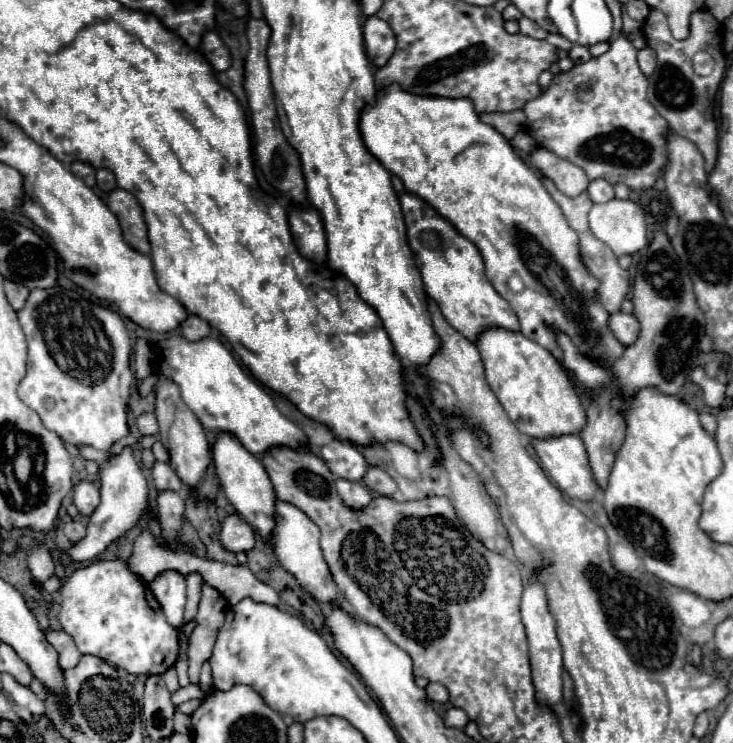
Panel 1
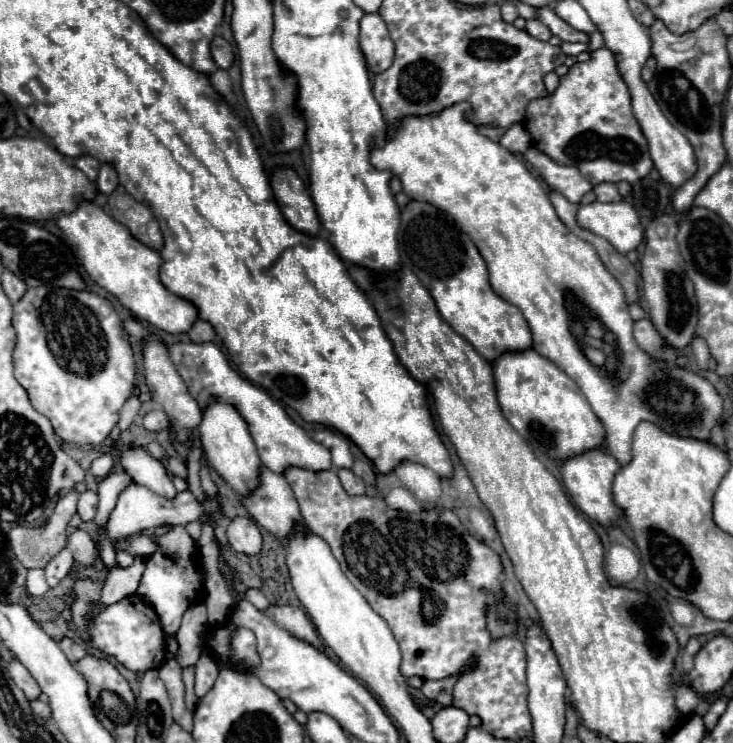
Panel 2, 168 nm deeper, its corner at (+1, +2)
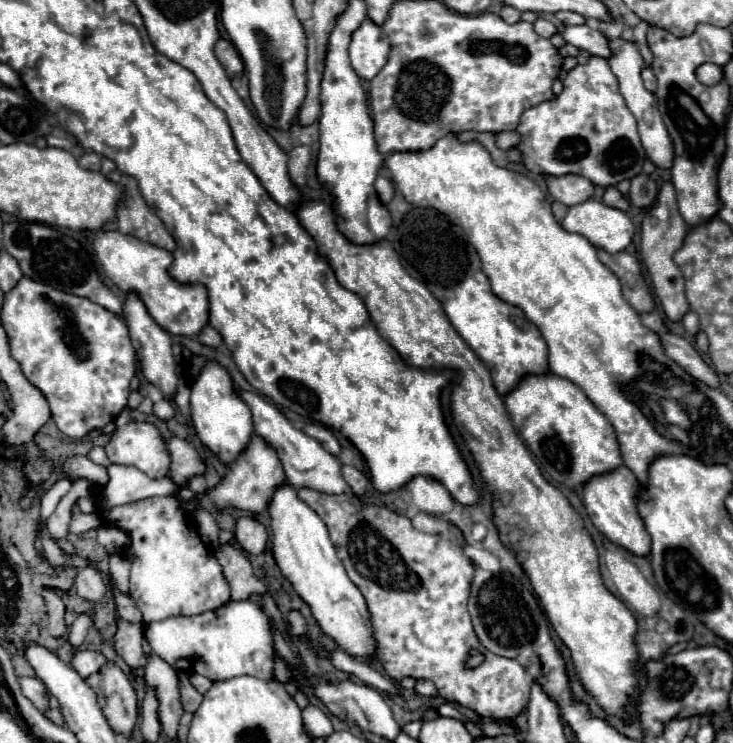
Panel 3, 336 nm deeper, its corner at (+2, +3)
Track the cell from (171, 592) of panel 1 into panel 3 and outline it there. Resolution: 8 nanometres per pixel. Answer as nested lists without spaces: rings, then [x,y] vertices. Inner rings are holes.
[[[154,496],[140,502],[114,506],[110,510],[104,510],[102,520],[108,526],[114,526],[126,532],[130,538],[130,544],[124,548],[124,554],[132,566],[130,568],[130,598],[140,608],[144,622],[166,620],[170,616],[192,616],[198,612],[214,610],[230,600],[230,586],[224,578],[222,566],[218,564],[216,556],[212,556],[210,550],[200,542],[196,526],[186,520],[186,510],[182,508],[176,496]]]

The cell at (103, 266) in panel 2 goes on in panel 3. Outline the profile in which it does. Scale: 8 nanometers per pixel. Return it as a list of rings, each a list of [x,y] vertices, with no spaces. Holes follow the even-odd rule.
[[[96,230],[92,234],[92,246],[104,272],[122,288],[122,292],[136,290],[146,304],[150,316],[170,334],[198,336],[208,324],[208,292],[202,284],[182,284],[168,274],[174,256],[158,246],[140,242],[132,236],[118,232]]]

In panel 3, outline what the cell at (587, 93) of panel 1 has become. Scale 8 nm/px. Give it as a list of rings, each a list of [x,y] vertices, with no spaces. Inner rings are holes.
[[[592,56],[588,64],[580,64],[574,70],[568,72],[564,78],[564,90],[560,96],[546,100],[534,108],[528,108],[520,116],[520,124],[516,128],[520,134],[520,144],[516,146],[522,154],[522,164],[526,170],[538,174],[538,176],[566,176],[566,174],[578,174],[588,178],[596,186],[616,186],[620,180],[630,180],[636,174],[640,174],[646,152],[640,144],[636,118],[628,110],[614,72],[608,66],[606,58]]]

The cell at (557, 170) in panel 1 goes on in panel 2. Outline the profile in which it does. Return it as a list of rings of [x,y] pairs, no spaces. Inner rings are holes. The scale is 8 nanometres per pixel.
[[[529,147],[523,157],[549,187],[559,189],[559,193],[563,193],[569,201],[579,201],[587,191],[593,189],[593,185],[579,173],[579,169],[573,165],[561,165],[535,147]]]

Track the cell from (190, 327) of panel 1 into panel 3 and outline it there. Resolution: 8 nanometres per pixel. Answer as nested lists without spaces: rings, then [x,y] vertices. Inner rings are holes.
[[[206,326],[200,334],[198,334],[198,340],[210,348],[218,348],[222,344],[222,336],[212,328],[212,326]]]

